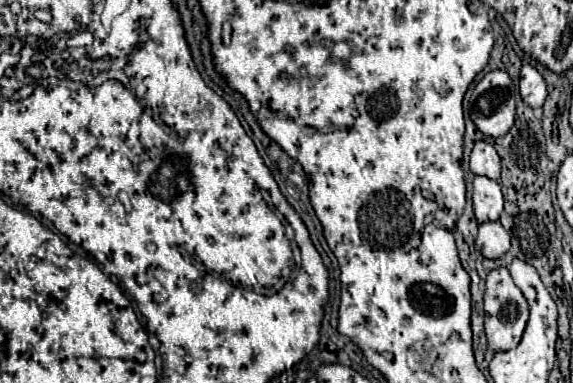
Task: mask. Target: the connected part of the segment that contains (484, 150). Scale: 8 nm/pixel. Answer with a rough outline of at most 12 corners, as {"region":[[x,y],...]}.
{"region":[[478,141],[470,153],[470,171],[500,177],[500,157],[490,143]]}

